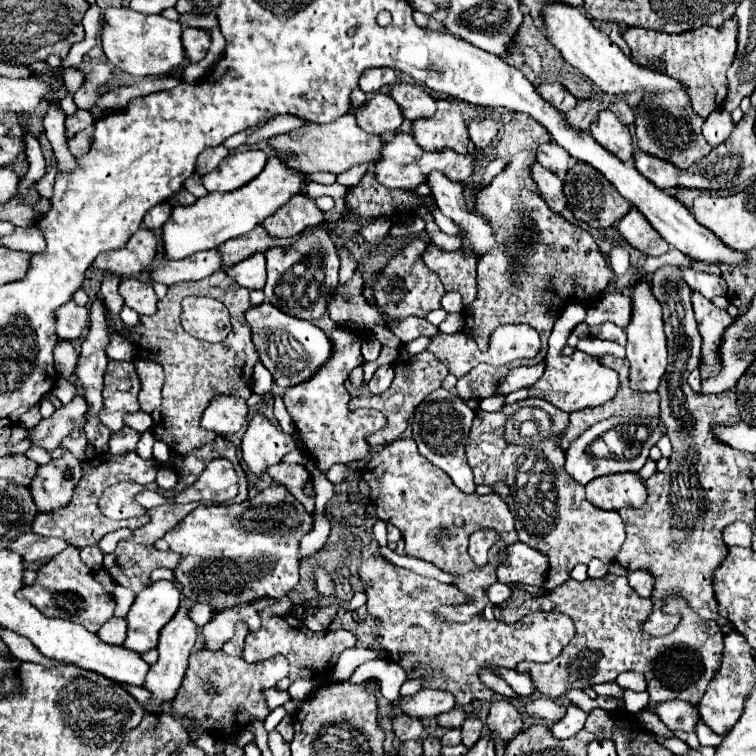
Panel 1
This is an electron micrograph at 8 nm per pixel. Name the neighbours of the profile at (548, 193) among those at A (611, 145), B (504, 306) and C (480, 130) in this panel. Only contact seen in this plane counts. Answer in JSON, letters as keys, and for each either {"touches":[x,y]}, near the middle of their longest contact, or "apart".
{"A":"apart","B":{"touches":[539,191]},"C":"apart"}

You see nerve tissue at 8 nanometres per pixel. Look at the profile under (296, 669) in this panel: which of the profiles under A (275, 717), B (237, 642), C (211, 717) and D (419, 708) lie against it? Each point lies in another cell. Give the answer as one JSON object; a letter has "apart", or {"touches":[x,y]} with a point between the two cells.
{"A":"apart","B":{"touches":[244,643]},"C":{"touches":[269,658]},"D":"apart"}

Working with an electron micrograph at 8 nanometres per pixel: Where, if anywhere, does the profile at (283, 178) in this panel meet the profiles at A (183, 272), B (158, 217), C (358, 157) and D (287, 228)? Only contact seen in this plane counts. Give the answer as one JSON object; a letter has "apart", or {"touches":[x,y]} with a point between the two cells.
{"A":{"touches":[193,253]},"B":{"touches":[168,218]},"C":{"touches":[291,165]},"D":{"touches":[281,207]}}

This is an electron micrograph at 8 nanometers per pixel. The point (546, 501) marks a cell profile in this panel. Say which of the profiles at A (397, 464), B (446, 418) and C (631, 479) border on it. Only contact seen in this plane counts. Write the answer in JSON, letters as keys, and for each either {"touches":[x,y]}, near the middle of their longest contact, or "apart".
{"A":{"touches":[513,519]},"B":{"touches":[466,453]},"C":{"touches":[593,504]}}

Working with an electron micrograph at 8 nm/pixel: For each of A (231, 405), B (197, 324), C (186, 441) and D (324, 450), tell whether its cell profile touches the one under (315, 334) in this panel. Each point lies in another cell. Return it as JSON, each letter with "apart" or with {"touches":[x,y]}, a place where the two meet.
{"A":"apart","B":"apart","C":{"touches":[251,332]},"D":{"touches":[319,369]}}

